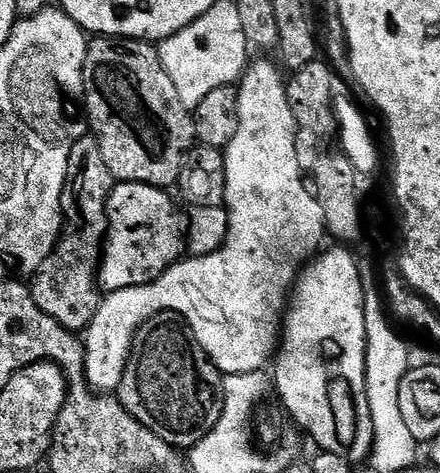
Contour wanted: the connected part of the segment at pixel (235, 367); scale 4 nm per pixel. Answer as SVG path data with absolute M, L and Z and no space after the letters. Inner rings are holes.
M254 59L239 81L239 130L229 147L224 149L227 170L224 207L229 214L228 238L215 252L178 260L150 284L120 288L102 299L95 318L83 332L83 376L97 387L94 389L109 392L123 384L137 331L160 312L180 312L194 321L202 320L205 328L196 329L197 340L222 374L234 376L260 372L268 360L270 363L274 359L279 348L279 333L283 328L287 301L305 265L327 237L321 201L314 193L313 196L309 193L305 176L301 173L301 160L297 157L299 127L288 98L286 77L281 77L282 69L278 68L269 60Z

